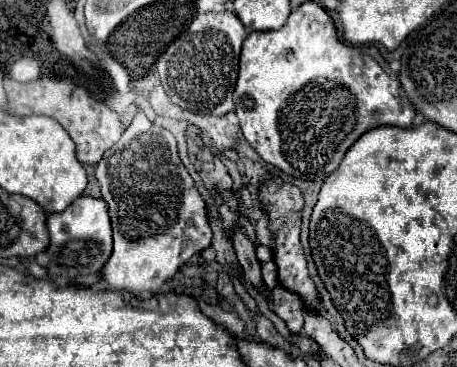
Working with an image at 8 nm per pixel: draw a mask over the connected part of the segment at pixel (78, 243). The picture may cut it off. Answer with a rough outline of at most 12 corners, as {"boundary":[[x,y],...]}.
{"boundary":[[103,199],[47,217],[47,273],[99,273],[111,255]]}

